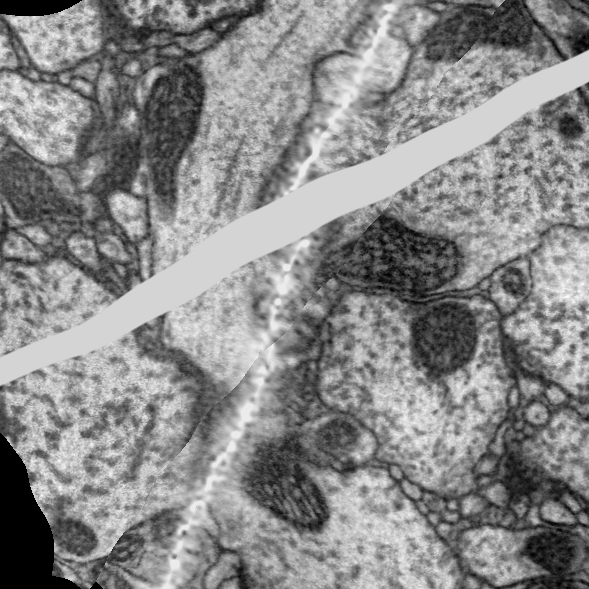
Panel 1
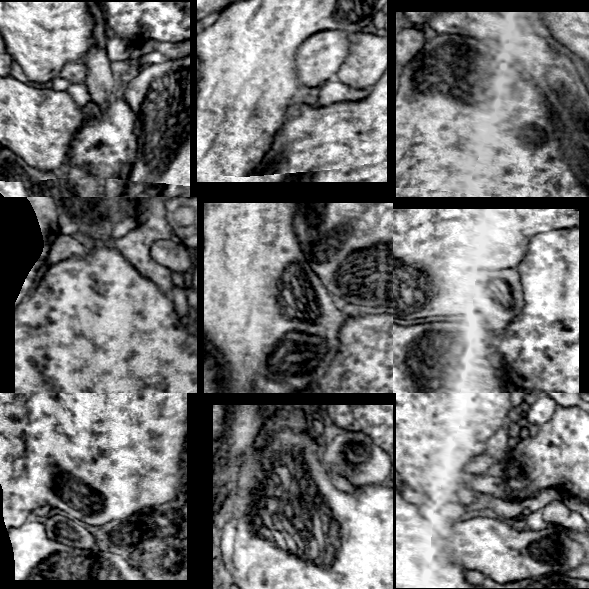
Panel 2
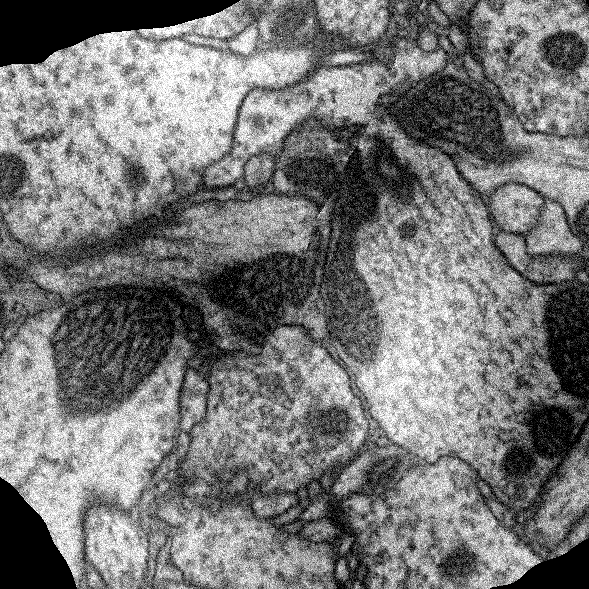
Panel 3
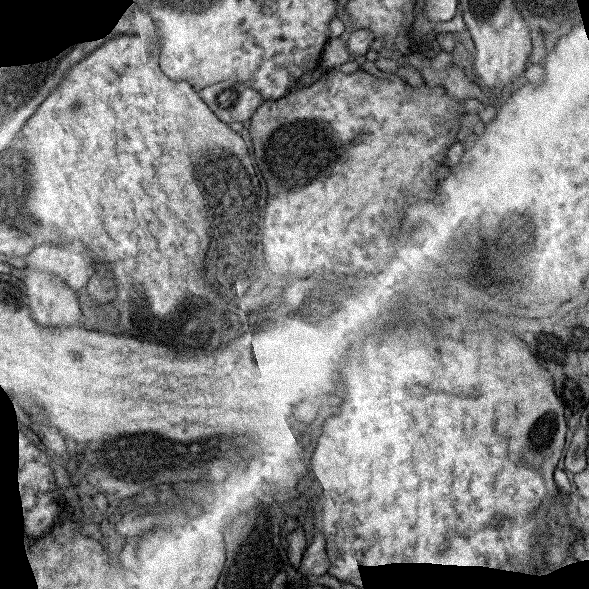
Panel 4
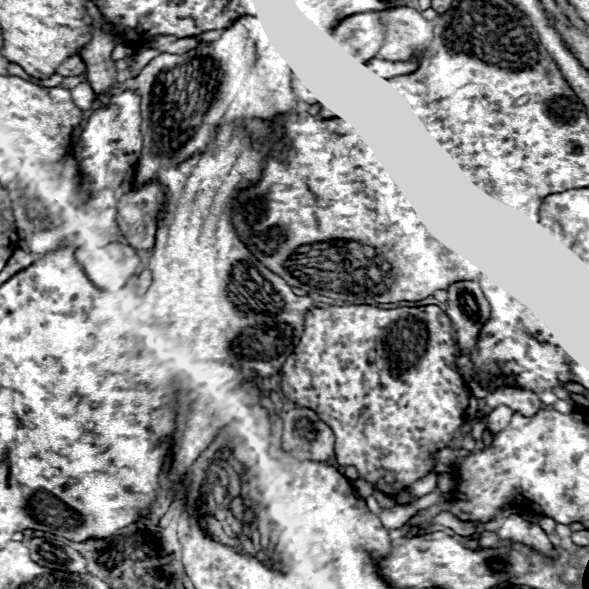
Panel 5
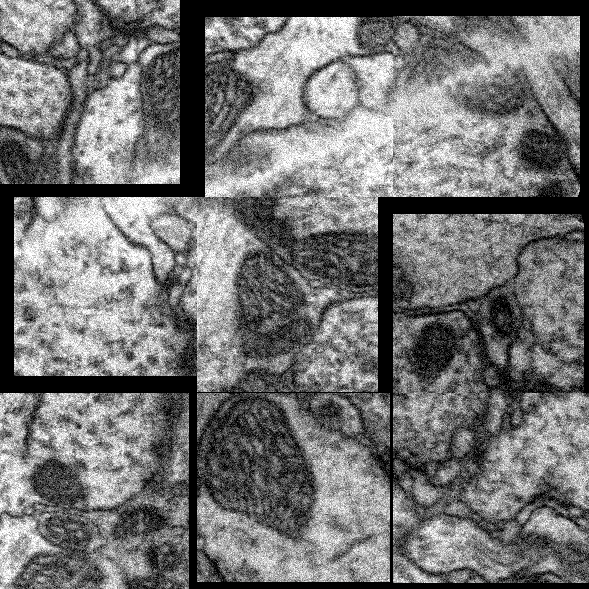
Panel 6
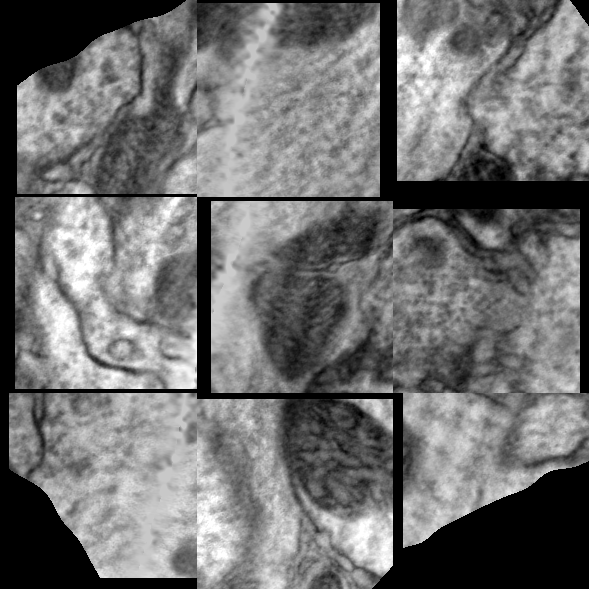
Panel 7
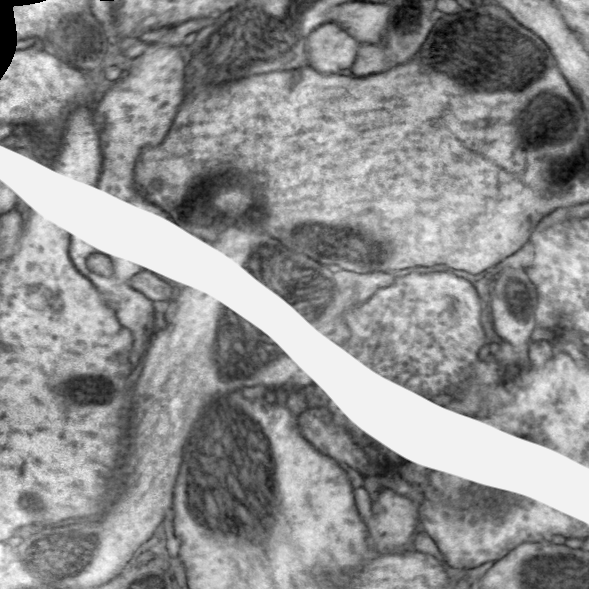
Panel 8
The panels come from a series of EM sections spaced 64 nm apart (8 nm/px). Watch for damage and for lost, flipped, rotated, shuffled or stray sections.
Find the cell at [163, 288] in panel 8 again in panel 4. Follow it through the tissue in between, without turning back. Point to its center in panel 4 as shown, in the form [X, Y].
[285, 480]

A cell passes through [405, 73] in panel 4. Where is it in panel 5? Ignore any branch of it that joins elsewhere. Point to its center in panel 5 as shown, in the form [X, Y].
[427, 485]

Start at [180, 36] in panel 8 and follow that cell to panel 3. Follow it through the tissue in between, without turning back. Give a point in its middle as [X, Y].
[473, 66]

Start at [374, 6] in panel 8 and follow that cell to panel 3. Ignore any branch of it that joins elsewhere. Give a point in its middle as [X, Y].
[552, 234]

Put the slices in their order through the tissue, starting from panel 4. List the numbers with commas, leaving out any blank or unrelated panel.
4, 1, 2, 5, 6, 3, 7, 8

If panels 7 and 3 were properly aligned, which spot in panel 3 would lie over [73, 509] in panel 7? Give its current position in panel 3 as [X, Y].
[93, 65]

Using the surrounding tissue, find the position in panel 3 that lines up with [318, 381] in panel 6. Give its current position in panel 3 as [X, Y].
[218, 377]

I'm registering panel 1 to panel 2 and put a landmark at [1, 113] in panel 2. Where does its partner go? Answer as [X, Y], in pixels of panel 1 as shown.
[7, 108]

